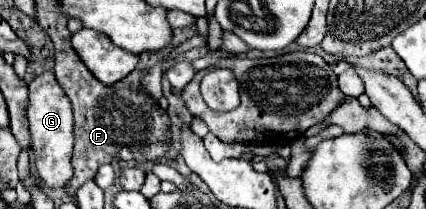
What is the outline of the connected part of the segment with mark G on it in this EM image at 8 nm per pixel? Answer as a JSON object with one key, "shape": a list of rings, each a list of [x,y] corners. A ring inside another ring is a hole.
{"shape":[[[52,70],[42,72],[30,84],[30,106],[28,106],[28,120],[30,120],[30,134],[32,134],[32,152],[36,162],[38,178],[48,188],[64,188],[66,180],[72,176],[72,144],[74,144],[74,120],[70,100],[60,88]]]}

